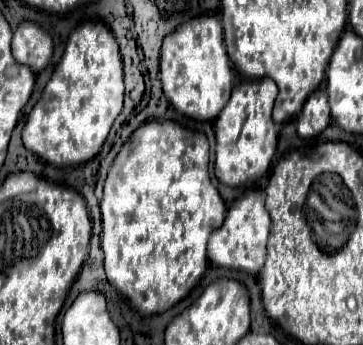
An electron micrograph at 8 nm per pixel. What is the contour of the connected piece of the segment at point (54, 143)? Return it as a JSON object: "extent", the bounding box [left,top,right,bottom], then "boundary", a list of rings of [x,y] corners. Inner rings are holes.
{"extent":[23,21,123,167],"boundary":[[[87,21],[69,35],[65,53],[59,65],[55,67],[51,81],[47,83],[39,103],[29,113],[29,119],[23,129],[23,143],[39,159],[43,159],[45,163],[53,163],[55,167],[83,165],[99,153],[121,109],[123,109],[123,63],[117,51],[117,41],[103,23]]]}

